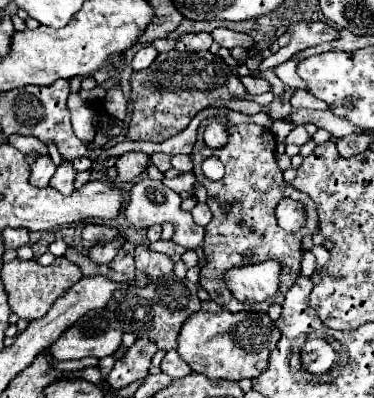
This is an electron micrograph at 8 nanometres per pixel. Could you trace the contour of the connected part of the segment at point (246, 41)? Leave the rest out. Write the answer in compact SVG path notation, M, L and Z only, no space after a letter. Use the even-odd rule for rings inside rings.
M214 28L212 30L212 38L214 38L214 42L218 42L224 48L236 48L236 46L250 48L254 44L252 36L242 34L242 32L234 32L230 28Z

